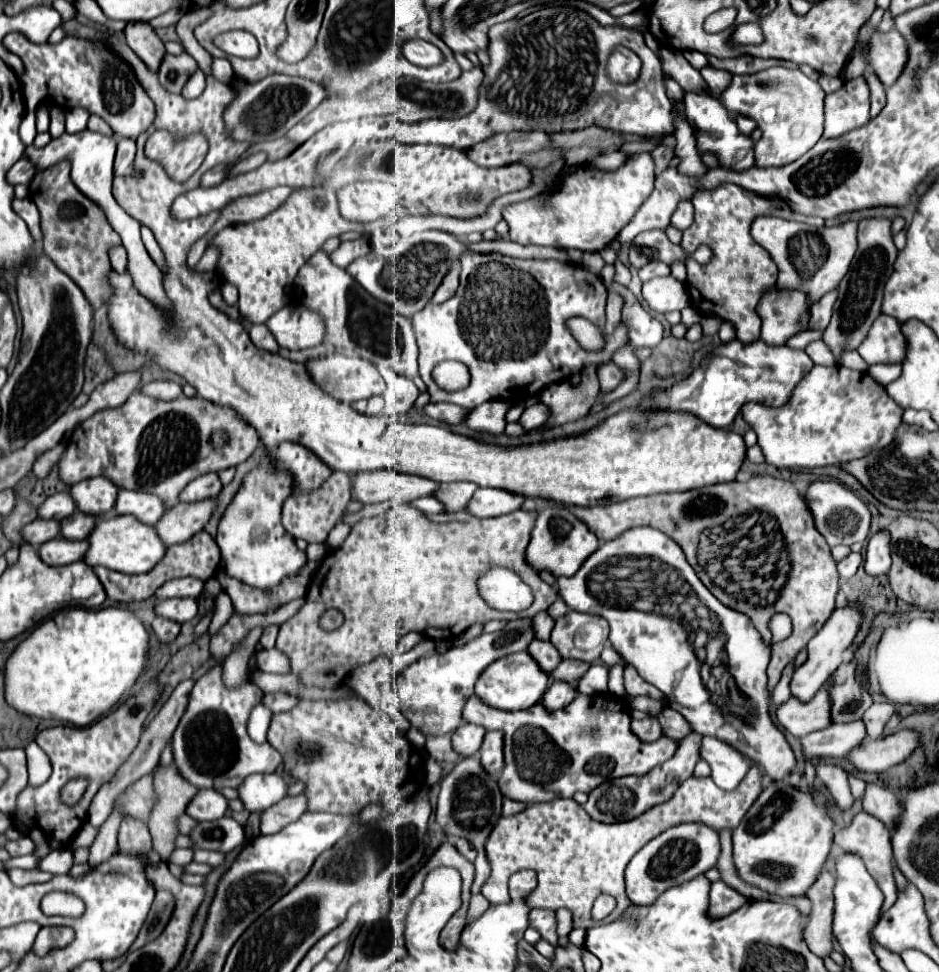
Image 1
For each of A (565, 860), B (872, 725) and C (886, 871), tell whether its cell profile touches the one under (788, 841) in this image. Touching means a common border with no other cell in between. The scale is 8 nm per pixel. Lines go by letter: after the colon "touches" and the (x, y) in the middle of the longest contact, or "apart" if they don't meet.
A: touches (750, 806)
B: apart
C: touches (833, 838)

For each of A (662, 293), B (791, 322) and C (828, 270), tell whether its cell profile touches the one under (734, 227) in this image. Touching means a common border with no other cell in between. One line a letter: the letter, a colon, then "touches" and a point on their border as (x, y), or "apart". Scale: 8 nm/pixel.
A: touches (689, 294)
B: touches (758, 311)
C: touches (765, 248)

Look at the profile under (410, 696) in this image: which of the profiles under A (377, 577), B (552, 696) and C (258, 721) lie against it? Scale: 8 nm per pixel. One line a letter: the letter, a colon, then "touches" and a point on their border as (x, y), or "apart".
A: touches (518, 617)
B: apart
C: apart

